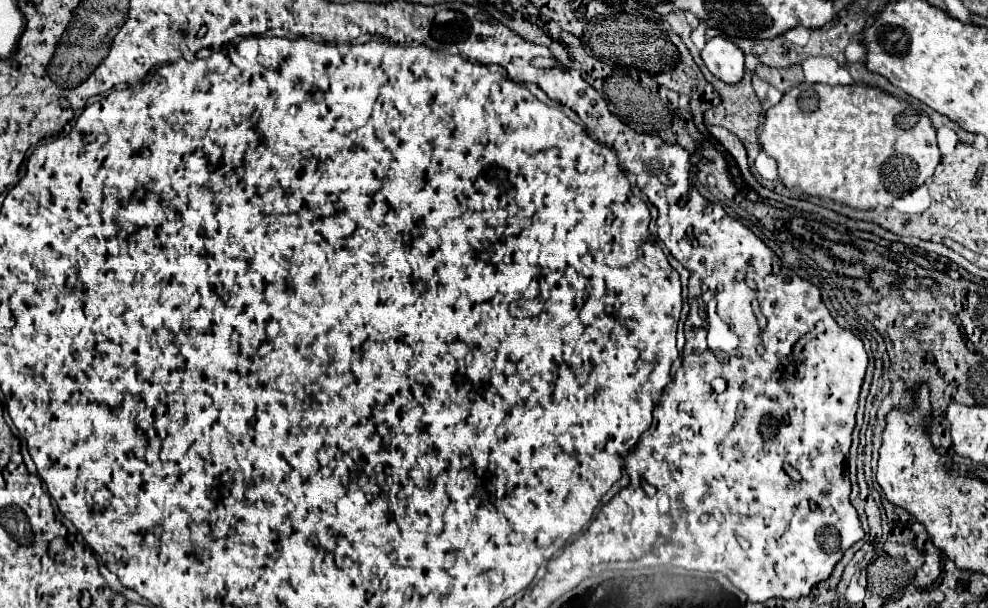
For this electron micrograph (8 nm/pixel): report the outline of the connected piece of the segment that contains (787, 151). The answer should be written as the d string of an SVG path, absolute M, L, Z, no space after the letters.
M856 83L846 87L796 85L784 93L778 105L766 109L760 145L764 153L776 161L778 175L788 189L798 187L806 195L840 201L854 209L890 207L894 199L914 191L932 177L942 157L936 145L936 129L928 117L918 115L906 101L892 97L882 89Z

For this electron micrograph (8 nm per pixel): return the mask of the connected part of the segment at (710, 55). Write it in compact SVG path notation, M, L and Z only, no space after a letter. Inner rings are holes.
M724 37L710 39L702 49L702 59L714 77L728 85L744 77L744 53Z

